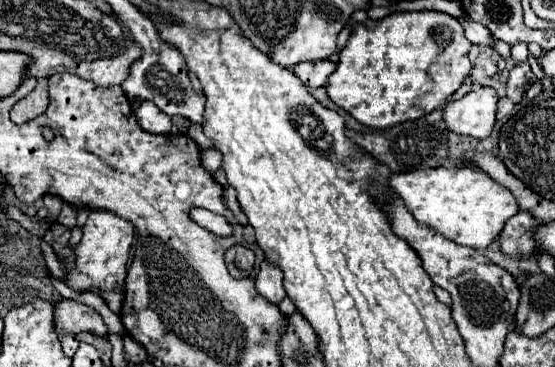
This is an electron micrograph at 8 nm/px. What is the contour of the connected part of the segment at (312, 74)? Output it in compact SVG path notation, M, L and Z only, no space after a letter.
M319 60L319 62L301 62L293 68L293 74L307 86L307 88L319 88L327 84L327 78L335 72L335 64L331 60Z

